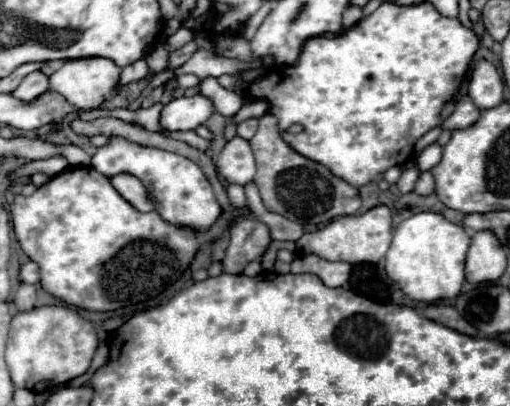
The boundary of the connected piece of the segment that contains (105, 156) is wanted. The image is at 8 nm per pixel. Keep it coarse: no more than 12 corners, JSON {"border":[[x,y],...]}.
{"border":[[112,137],[94,153],[106,177],[132,173],[170,225],[206,233],[222,213],[182,155]]}

